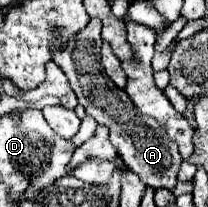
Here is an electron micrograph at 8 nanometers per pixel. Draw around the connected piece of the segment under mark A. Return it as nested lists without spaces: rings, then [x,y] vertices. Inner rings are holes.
[[[90,19],[84,31],[80,31],[74,39],[70,39],[64,51],[54,51],[54,63],[62,67],[68,75],[68,81],[78,97],[78,103],[86,107],[86,113],[96,119],[98,125],[106,125],[110,129],[110,139],[118,149],[118,155],[124,163],[152,189],[174,189],[178,179],[176,173],[180,169],[182,157],[176,151],[176,145],[164,135],[162,127],[152,117],[140,115],[128,95],[118,89],[112,79],[104,73],[104,65],[100,61],[100,47],[102,47],[102,23],[100,19]]]

